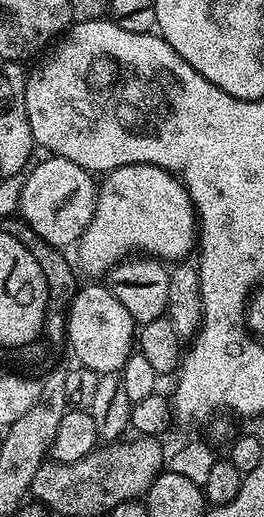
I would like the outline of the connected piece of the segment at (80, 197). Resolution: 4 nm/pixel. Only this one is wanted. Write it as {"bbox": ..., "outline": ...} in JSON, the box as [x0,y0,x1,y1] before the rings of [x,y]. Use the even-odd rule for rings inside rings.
{"bbox":[20,155,98,248],"outline":[[[58,155],[45,157],[42,163],[35,163],[32,164],[33,172],[31,167],[24,176],[26,179],[21,187],[20,218],[29,223],[31,229],[35,229],[35,233],[39,233],[39,237],[43,237],[43,241],[52,247],[72,248],[80,240],[95,213],[98,184],[94,176],[75,165],[75,161],[67,161]]]}

